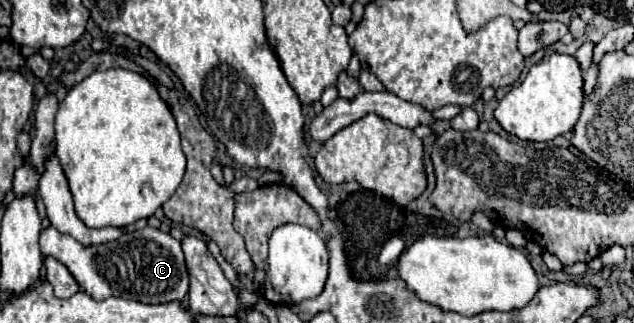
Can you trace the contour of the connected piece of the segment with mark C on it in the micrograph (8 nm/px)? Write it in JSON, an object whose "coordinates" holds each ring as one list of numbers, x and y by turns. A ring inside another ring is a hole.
{"coordinates":[[53,226,41,232,39,244,43,256,53,256,59,262,63,262,75,276,79,286,95,300,105,300,109,296,135,300,137,296,141,296,145,304,155,304,155,300,157,304,165,304,175,300,181,302,189,290,189,278,185,270,181,244,171,234,163,234,149,226,133,234,133,254,131,244,125,244,123,240,99,246,81,246,77,240,73,240,67,234,61,234],[121,250,123,250,123,262,121,262],[129,266,133,268,133,272,129,272]]}

